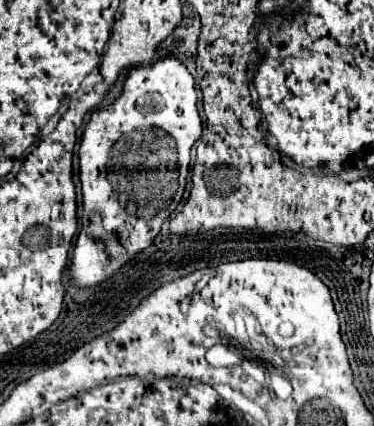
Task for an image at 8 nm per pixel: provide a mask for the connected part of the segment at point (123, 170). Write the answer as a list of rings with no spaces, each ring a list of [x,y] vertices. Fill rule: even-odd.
[[[166,54],[164,58],[160,58],[160,60],[156,60],[156,62],[148,64],[148,66],[132,68],[132,70],[128,72],[128,78],[126,78],[124,84],[122,84],[120,96],[118,96],[114,102],[110,102],[108,106],[100,106],[98,110],[92,112],[90,122],[86,124],[84,134],[82,134],[82,142],[80,142],[80,182],[82,182],[82,202],[84,202],[84,228],[82,228],[82,232],[80,232],[78,238],[76,238],[76,248],[74,248],[72,266],[70,266],[72,280],[74,280],[76,286],[94,286],[94,284],[106,280],[106,278],[112,276],[132,254],[136,254],[136,252],[148,248],[148,246],[154,242],[156,234],[160,232],[162,222],[172,214],[172,210],[176,210],[176,206],[178,206],[180,200],[182,200],[182,194],[184,194],[184,188],[186,188],[186,178],[188,178],[188,166],[190,166],[190,150],[192,150],[194,142],[196,142],[200,136],[202,136],[202,122],[200,122],[200,116],[198,116],[198,108],[196,108],[194,78],[192,78],[192,74],[186,70],[186,66],[180,62],[180,58],[178,58],[176,54]],[[94,208],[100,212],[104,230],[114,232],[114,234],[118,236],[118,242],[126,248],[126,256],[122,256],[122,258],[110,258],[108,248],[106,248],[100,240],[90,238],[90,236],[84,232],[84,230],[86,230],[86,224],[88,224],[88,212],[94,210]]]

